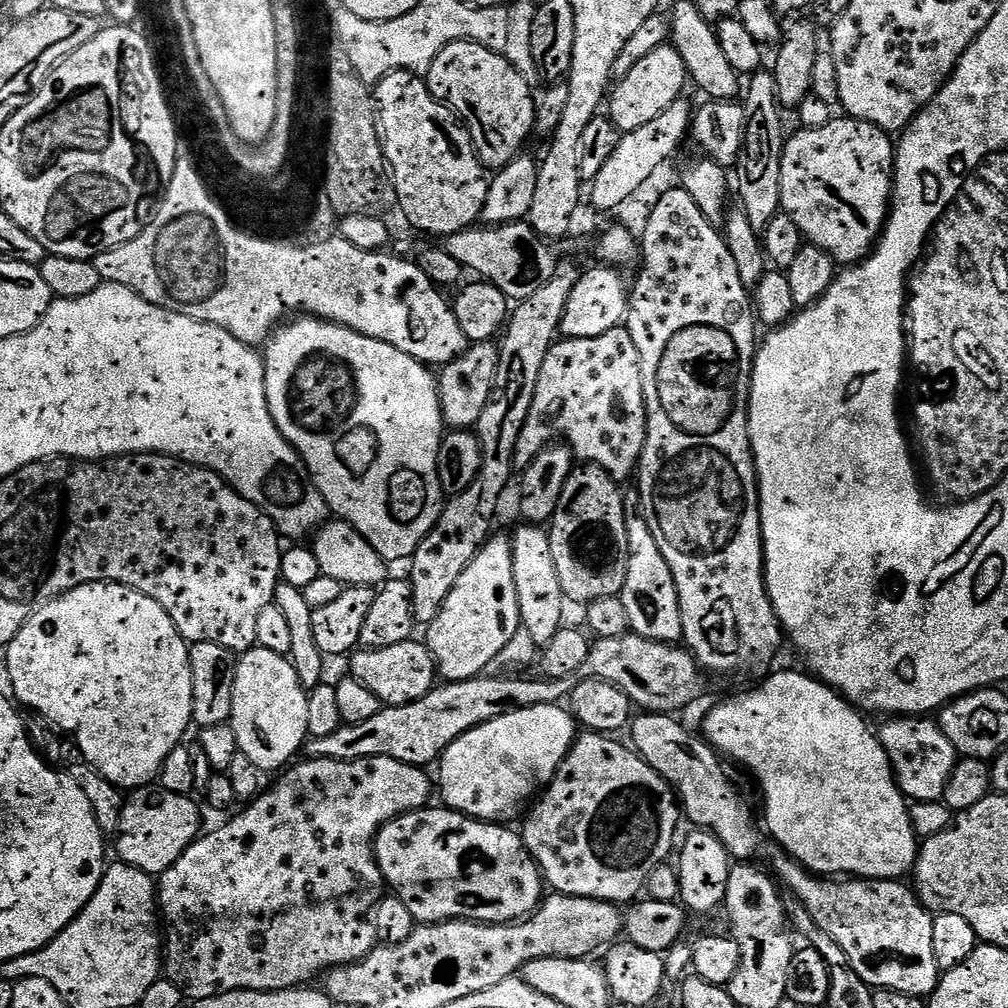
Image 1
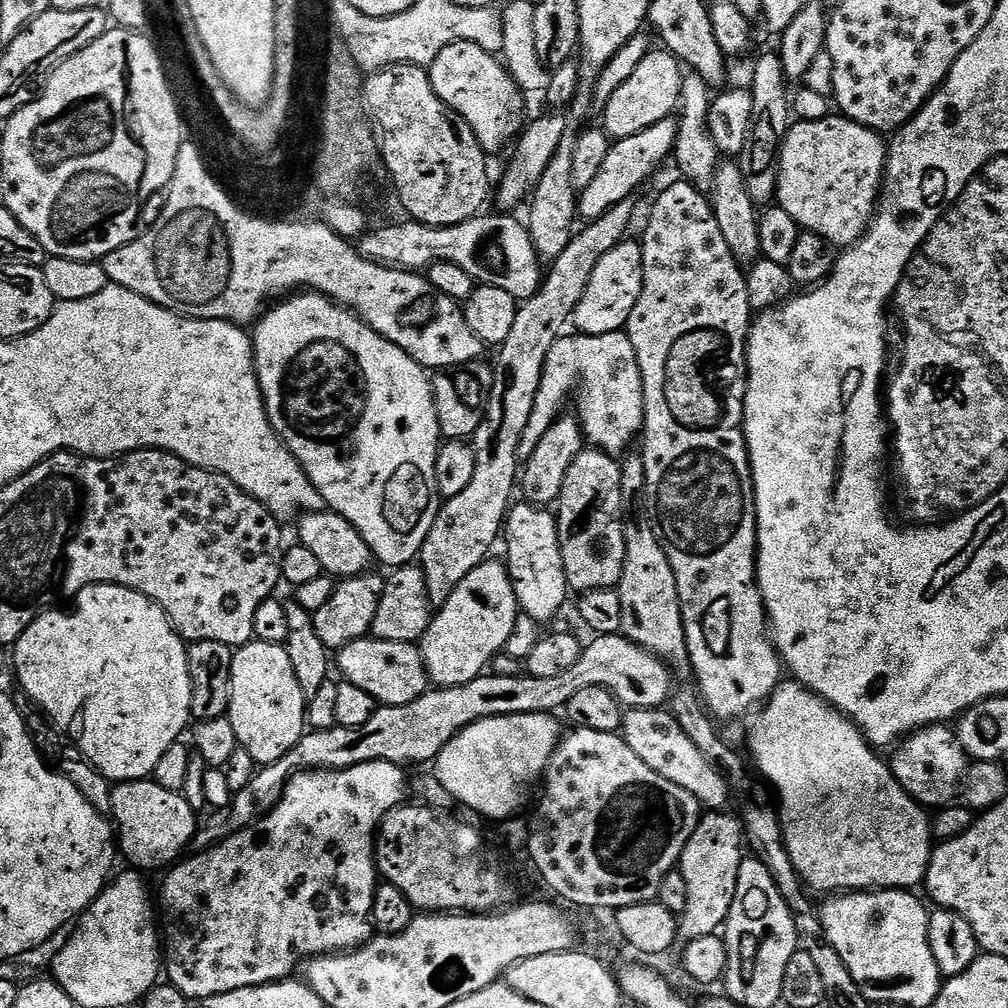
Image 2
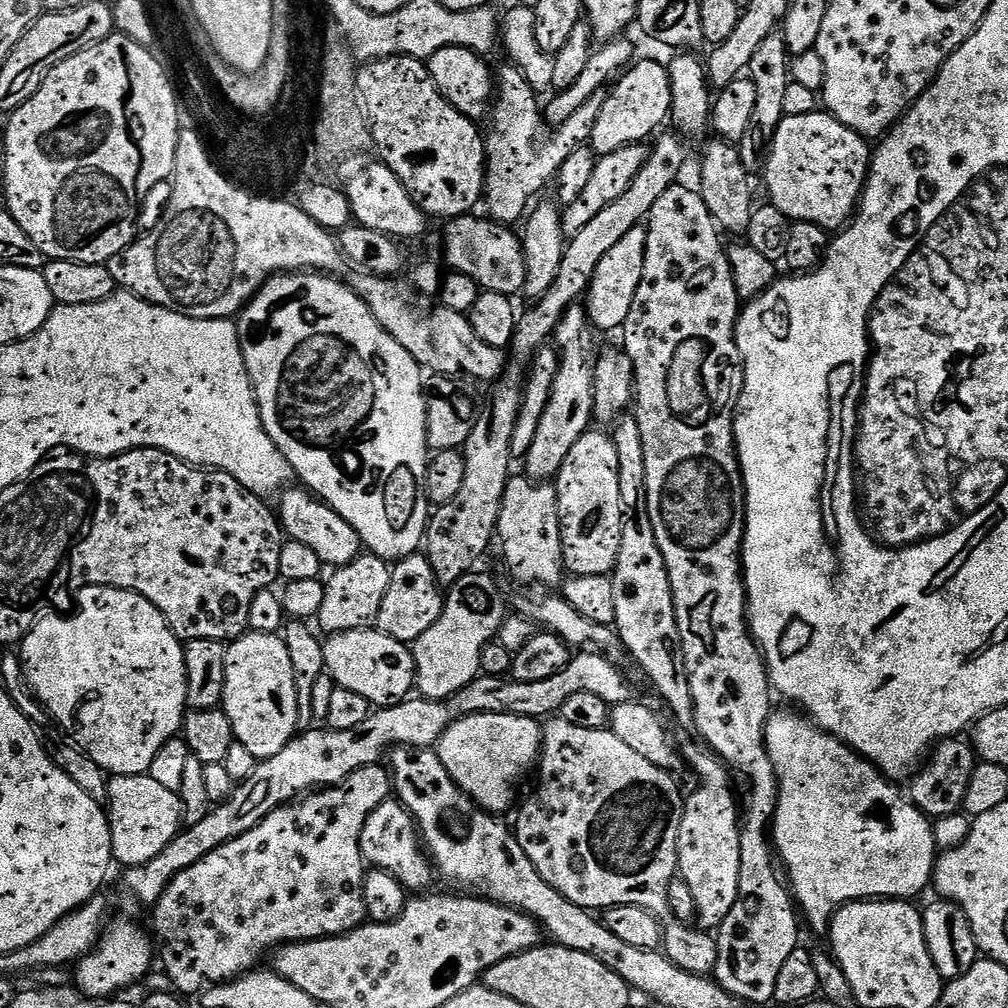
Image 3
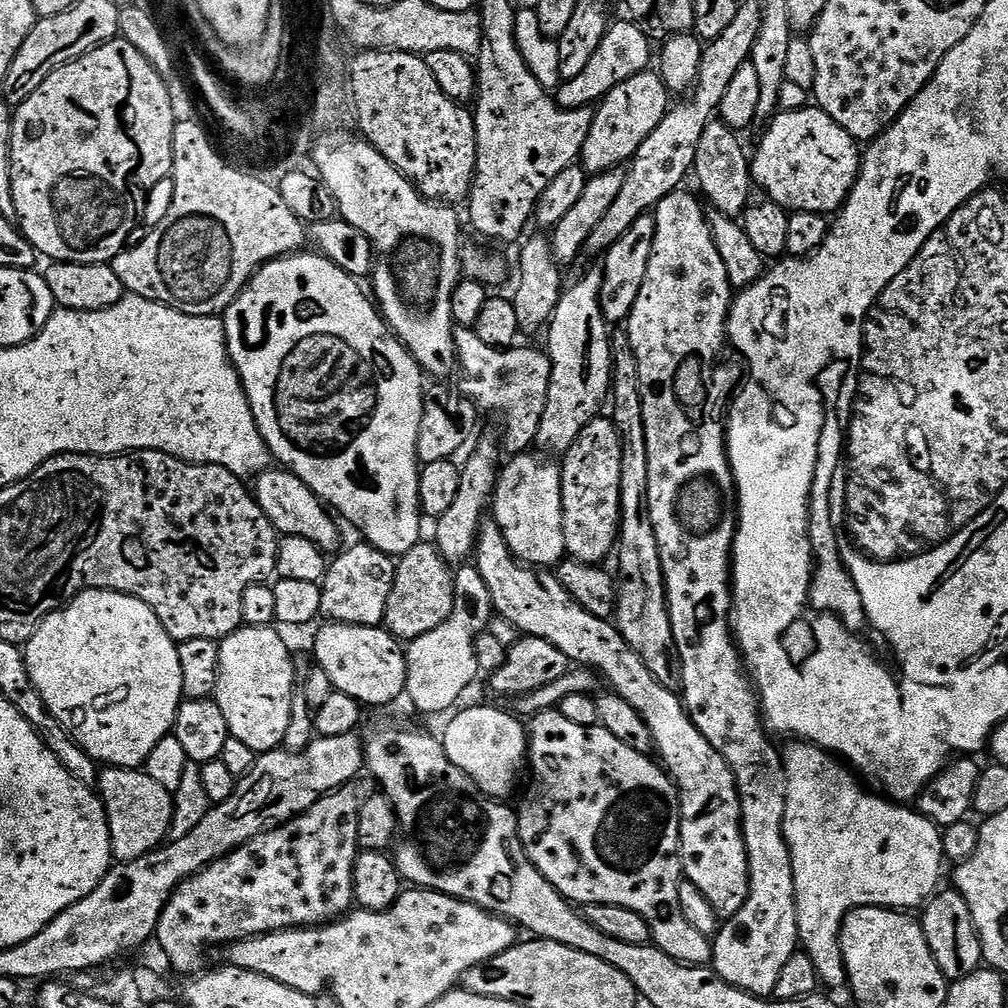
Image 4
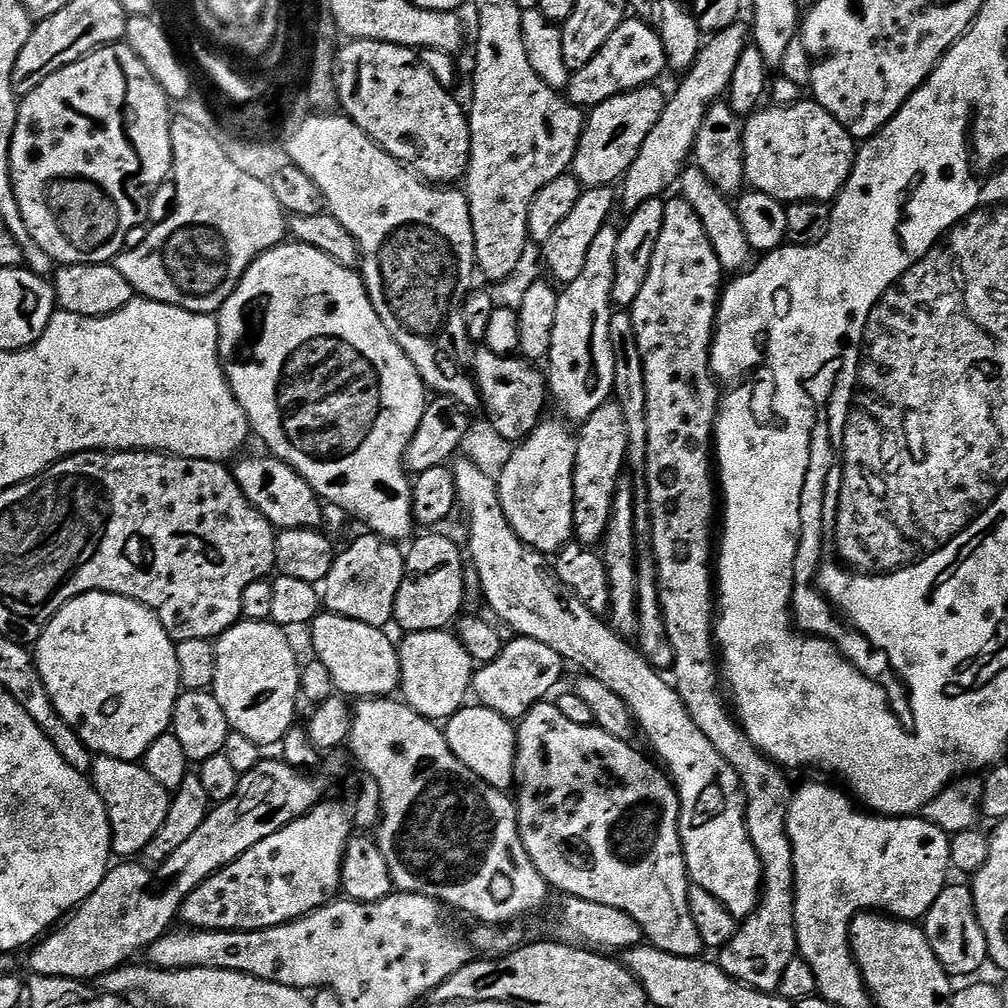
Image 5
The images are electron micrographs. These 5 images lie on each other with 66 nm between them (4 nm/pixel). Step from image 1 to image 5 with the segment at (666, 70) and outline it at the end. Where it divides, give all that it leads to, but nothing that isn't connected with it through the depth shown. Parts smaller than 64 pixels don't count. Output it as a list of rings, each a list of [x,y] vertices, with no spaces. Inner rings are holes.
[[[656,86],[636,88],[632,92],[623,92],[587,113],[584,122],[584,133],[578,142],[578,150],[572,159],[571,171],[580,179],[584,188],[607,188],[615,185],[628,173],[628,167],[638,158],[638,150],[642,150],[642,142],[646,142],[646,134],[654,130],[654,122],[662,118],[665,93],[660,93]]]

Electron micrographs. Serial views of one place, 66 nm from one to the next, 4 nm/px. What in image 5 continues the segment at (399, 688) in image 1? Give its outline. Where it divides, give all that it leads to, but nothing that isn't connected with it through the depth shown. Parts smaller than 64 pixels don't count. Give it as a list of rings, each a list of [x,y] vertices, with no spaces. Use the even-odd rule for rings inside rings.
[[[324,610],[312,621],[311,630],[316,659],[330,670],[337,693],[348,698],[388,698],[399,689],[400,653],[385,629]]]

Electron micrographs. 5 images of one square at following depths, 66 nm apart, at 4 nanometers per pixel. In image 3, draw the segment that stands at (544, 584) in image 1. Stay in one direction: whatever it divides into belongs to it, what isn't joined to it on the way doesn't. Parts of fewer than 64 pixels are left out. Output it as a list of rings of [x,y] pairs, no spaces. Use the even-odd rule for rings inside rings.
[[[524,474],[513,475],[506,486],[496,536],[499,543],[500,540],[504,543],[504,560],[514,579],[524,584],[545,584],[548,590],[555,589],[552,587],[565,579],[560,515],[551,483],[529,480]]]

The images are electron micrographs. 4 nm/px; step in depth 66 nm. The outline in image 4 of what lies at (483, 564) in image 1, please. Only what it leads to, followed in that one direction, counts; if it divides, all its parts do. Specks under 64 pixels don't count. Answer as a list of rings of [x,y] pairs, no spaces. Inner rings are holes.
[[[460,566],[455,569],[454,579],[456,581],[456,597],[454,598],[454,610],[438,630],[430,630],[430,634],[422,634],[422,638],[411,641],[407,645],[406,655],[408,657],[408,687],[406,689],[407,699],[412,699],[412,704],[420,712],[444,712],[447,708],[455,709],[460,695],[472,684],[472,679],[480,672],[478,658],[475,654],[476,640],[481,633],[487,633],[490,626],[488,623],[494,620],[494,609],[490,590],[486,582],[482,582],[482,574],[475,566]]]

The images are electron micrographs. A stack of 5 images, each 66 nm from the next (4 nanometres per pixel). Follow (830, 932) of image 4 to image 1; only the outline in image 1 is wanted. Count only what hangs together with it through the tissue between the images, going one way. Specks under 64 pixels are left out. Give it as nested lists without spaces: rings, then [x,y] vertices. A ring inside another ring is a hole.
[[[807,671],[804,672],[776,672],[773,674],[769,680],[764,680],[761,682],[757,688],[752,688],[749,692],[744,692],[741,696],[736,696],[733,700],[724,700],[721,704],[716,704],[712,709],[708,712],[708,717],[704,720],[704,732],[702,731],[703,739],[707,740],[709,744],[712,745],[713,748],[716,749],[717,752],[723,754],[729,761],[737,760],[738,763],[741,764],[744,768],[749,768],[752,771],[752,776],[754,779],[760,783],[760,788],[764,791],[764,808],[768,811],[768,828],[766,824],[766,832],[776,838],[775,843],[779,845],[783,851],[787,852],[788,855],[794,857],[795,860],[799,862],[803,866],[803,868],[807,868],[809,872],[822,876],[825,878],[859,878],[861,880],[900,880],[904,878],[904,875],[911,873],[913,869],[916,867],[916,854],[918,851],[918,837],[916,831],[914,830],[914,826],[912,825],[912,813],[910,811],[909,801],[906,799],[903,792],[900,791],[900,787],[896,784],[896,776],[892,772],[892,763],[890,762],[890,758],[886,754],[886,750],[880,744],[879,735],[875,731],[872,732],[868,729],[868,724],[863,720],[865,717],[861,715],[859,711],[849,701],[845,700],[843,696],[840,695],[839,692],[834,688],[829,688],[827,684],[822,680],[817,680],[815,675],[809,674]]]

